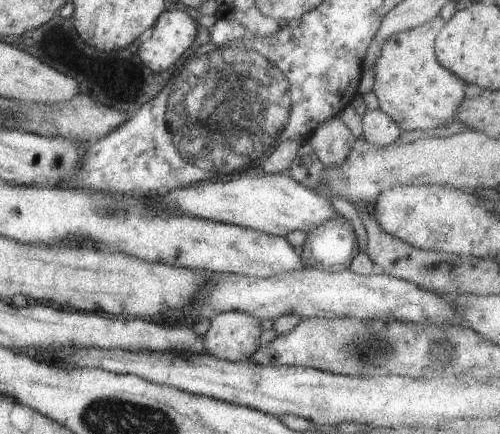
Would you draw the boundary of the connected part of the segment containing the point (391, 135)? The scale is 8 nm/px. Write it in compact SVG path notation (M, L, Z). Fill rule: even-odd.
M380 109L368 110L362 116L362 126L364 138L381 147L395 144L400 133L402 133L396 121L393 121L392 117L389 117Z

